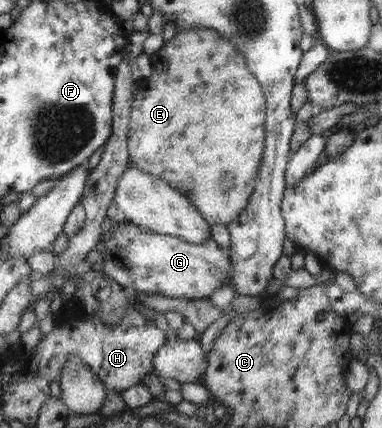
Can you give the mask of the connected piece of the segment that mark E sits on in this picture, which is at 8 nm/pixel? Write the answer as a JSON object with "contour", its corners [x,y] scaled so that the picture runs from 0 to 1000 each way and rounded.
{"contour":[[[476,65],[466,72],[466,84],[442,96],[435,110],[401,133],[401,145],[398,175],[364,192],[361,217],[348,222],[332,311],[332,350],[346,371],[343,386],[361,388],[442,425],[510,477],[513,488],[531,500],[545,521],[597,526],[607,516],[626,514],[639,488],[654,474],[660,449],[668,446],[668,423],[675,418],[678,393],[686,390],[688,355],[696,353],[699,234],[696,220],[686,217],[686,194],[675,194],[675,182],[657,168],[639,126],[605,96],[597,96],[563,68],[550,65]]]}

